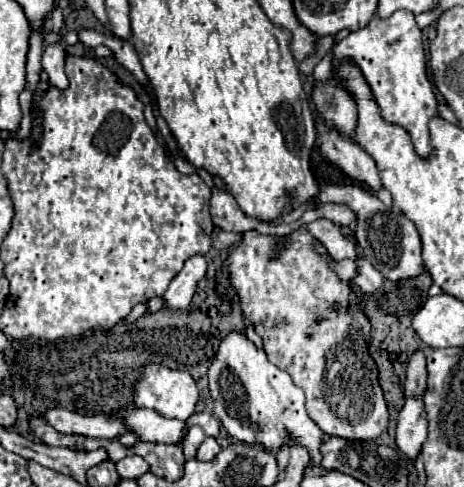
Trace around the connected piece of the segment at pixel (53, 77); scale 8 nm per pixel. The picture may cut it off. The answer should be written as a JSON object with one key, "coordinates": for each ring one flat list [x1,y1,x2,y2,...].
{"coordinates":[[61,42,49,44,43,52,43,70,49,74,49,84,55,88,67,88,69,86,67,76,63,72,65,58,67,58,67,52,65,52]]}

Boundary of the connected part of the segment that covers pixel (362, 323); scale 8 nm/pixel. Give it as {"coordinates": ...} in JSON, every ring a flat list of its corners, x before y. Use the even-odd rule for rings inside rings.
{"coordinates":[[305,228,289,234,291,242,287,248,279,246,281,256,277,260,269,260,275,238,261,236,257,232,245,232,239,246,229,254,227,268,231,274,231,284,241,296,243,312,257,324,255,332,263,338,263,350,271,364,285,370,293,382,305,392,309,418,327,434,345,440,363,440,375,442,383,430,387,428,389,412,383,398,383,392,377,382,375,362,367,354,367,338,369,338,369,320,359,308,351,308,349,312,341,312,341,306,349,306,355,296,345,282,341,282,329,268,327,262,311,250,315,242],[331,306,339,306,331,310]]}

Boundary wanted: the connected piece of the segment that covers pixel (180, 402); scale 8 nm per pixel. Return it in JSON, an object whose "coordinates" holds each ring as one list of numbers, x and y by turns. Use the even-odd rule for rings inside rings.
{"coordinates":[[147,366,147,370,141,372,141,380,135,384,133,390,135,408,153,408,165,418,175,418,175,420,187,420,193,414,197,398,199,392,191,374,187,374,185,370,167,370,165,366]]}

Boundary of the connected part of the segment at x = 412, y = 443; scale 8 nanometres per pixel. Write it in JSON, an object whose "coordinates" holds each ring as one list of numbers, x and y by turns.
{"coordinates":[[407,398,397,420,397,450,409,458,417,460,423,442,427,442,427,420,421,398]]}

